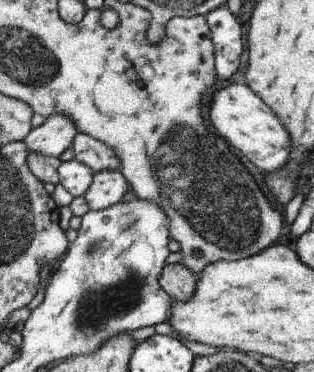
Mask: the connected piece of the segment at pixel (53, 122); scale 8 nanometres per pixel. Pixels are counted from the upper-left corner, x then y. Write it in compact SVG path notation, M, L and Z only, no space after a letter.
M52 114L46 122L33 128L25 138L28 153L40 152L46 156L59 157L72 144L78 134L76 124L66 114Z

